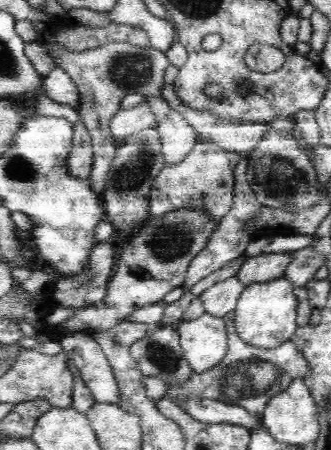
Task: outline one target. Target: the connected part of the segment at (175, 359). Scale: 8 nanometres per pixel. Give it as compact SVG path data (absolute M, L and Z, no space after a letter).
M159 324L152 334L147 334L142 340L135 342L135 345L129 346L129 352L131 352L131 358L139 363L139 370L145 378L159 377L159 380L165 382L168 387L183 384L194 373L191 365L185 360L175 325Z

